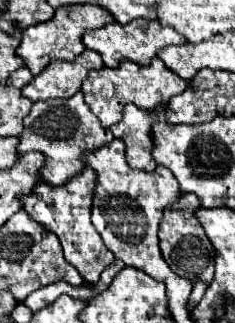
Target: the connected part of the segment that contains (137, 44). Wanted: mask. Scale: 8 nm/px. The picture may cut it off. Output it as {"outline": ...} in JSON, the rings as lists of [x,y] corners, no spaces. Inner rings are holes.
{"outline":[[[143,18],[133,20],[125,26],[111,22],[99,30],[91,30],[89,34],[83,34],[83,46],[99,52],[103,58],[103,64],[107,68],[115,68],[119,64],[119,60],[133,60],[141,66],[147,66],[159,48],[171,46],[171,44],[185,44],[185,38],[169,26],[161,28],[157,20],[143,20]]]}

